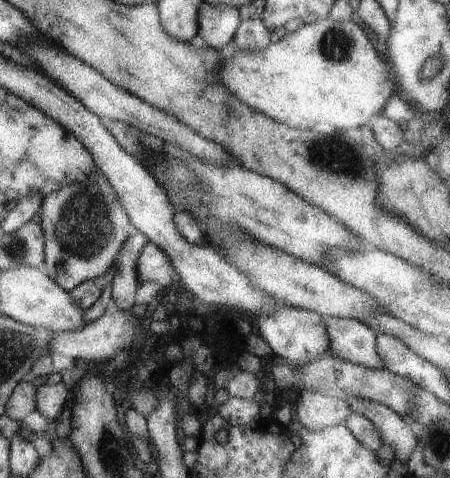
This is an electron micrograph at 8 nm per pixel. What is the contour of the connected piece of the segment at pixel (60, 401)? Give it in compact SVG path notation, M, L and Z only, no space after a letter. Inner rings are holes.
M41 384L35 387L34 401L35 409L39 411L48 421L55 421L59 416L61 408L73 398L73 389L63 384Z

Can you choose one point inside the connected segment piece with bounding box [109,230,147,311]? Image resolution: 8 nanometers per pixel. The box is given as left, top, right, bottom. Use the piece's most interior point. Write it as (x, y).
(124, 283)

